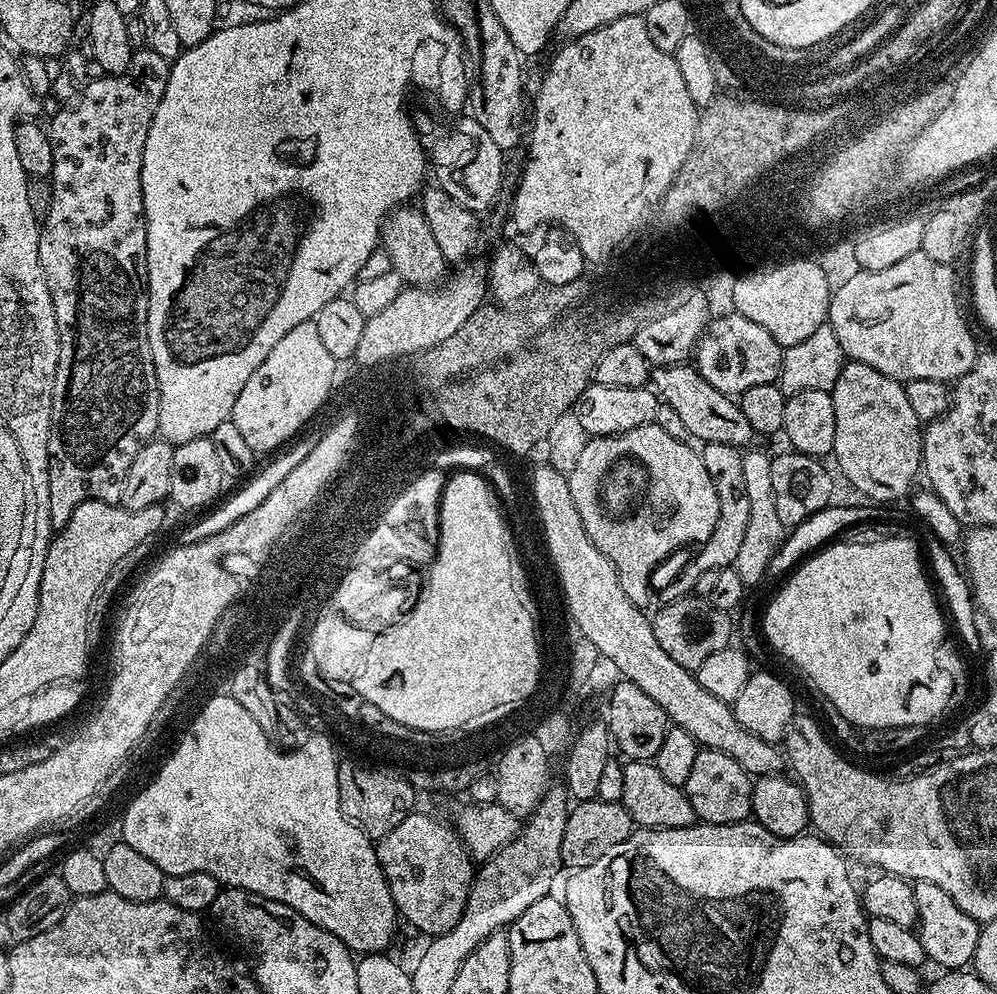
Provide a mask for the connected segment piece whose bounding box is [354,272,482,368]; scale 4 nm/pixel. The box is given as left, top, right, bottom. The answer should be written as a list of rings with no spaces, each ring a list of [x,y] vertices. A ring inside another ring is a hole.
[[[460,272],[445,292],[432,292],[436,290],[428,286],[401,287],[400,295],[395,296],[386,310],[365,319],[364,336],[358,342],[355,363],[364,368],[376,368],[387,360],[396,360],[399,356],[412,358],[446,343],[474,313],[478,305],[474,298],[480,292],[480,284],[482,288],[481,273],[479,276],[476,272]]]

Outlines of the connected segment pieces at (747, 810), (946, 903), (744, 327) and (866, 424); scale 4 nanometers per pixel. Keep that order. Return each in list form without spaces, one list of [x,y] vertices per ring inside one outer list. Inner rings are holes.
[[[704,748],[694,758],[694,766],[690,769],[690,778],[682,785],[688,796],[690,806],[694,806],[697,821],[706,824],[739,824],[747,821],[752,813],[753,781],[748,772],[730,758],[730,754],[716,752]]]
[[[915,881],[912,897],[916,903],[918,935],[925,957],[931,963],[933,960],[940,970],[960,970],[971,965],[976,958],[981,921],[970,918],[970,914],[966,914],[942,886],[934,886],[934,882]]]
[[[740,313],[713,319],[700,335],[694,353],[694,367],[714,390],[727,396],[739,396],[752,386],[775,384],[782,370],[784,349],[768,330],[750,322]]]
[[[848,362],[838,374],[831,393],[834,398],[832,456],[841,474],[869,501],[888,502],[884,500],[907,497],[913,491],[916,475],[919,477],[922,472],[924,438],[922,422],[914,414],[910,398],[906,398],[904,384],[865,364]]]

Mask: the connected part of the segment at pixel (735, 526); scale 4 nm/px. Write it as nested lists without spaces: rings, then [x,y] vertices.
[[[714,442],[703,445],[700,457],[706,466],[706,474],[710,474],[710,482],[714,482],[714,490],[718,490],[718,522],[714,522],[710,538],[695,549],[696,557],[661,590],[659,599],[664,602],[682,600],[695,593],[700,575],[710,570],[720,572],[733,567],[746,534],[746,525],[750,523],[750,498],[746,498],[746,478],[742,475],[744,452],[734,446],[726,446],[726,442]]]

